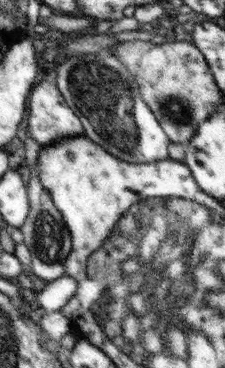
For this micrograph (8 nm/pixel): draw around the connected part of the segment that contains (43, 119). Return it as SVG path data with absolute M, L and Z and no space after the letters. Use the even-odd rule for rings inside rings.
M43 80L29 96L27 128L41 148L63 137L85 135L80 118L66 105L57 85Z

